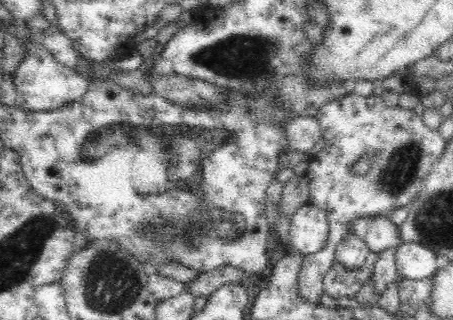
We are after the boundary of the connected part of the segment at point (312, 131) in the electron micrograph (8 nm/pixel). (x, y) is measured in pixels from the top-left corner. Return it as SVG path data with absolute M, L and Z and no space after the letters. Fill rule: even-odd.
M312 116L291 118L283 124L283 129L285 129L287 141L289 141L289 150L295 150L295 152L307 154L307 151L322 138L319 121Z

